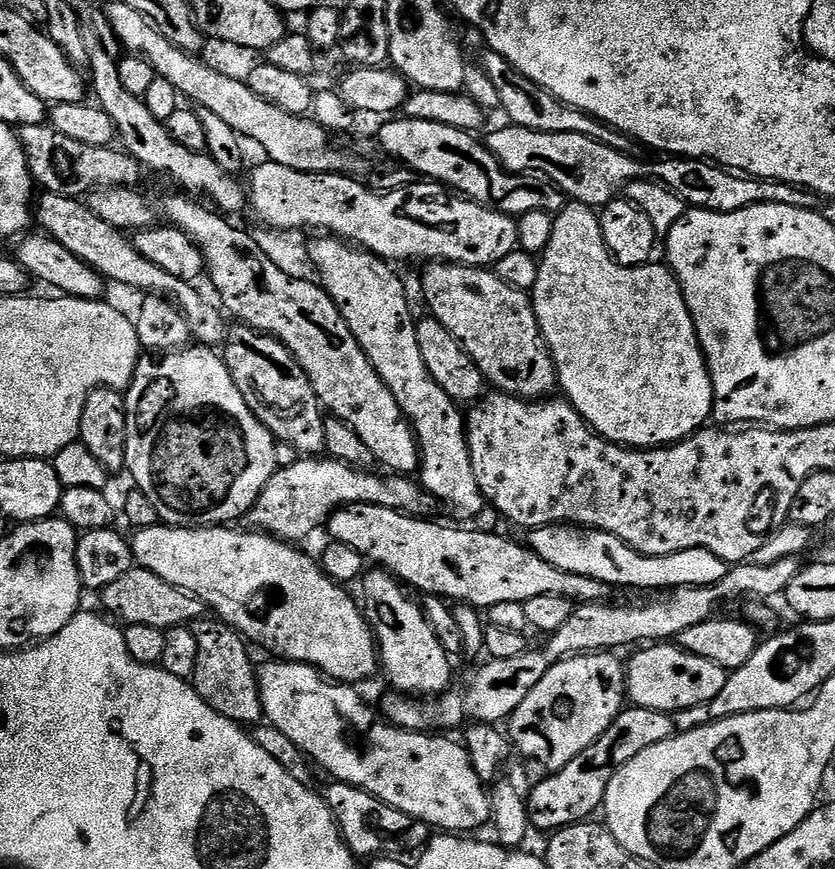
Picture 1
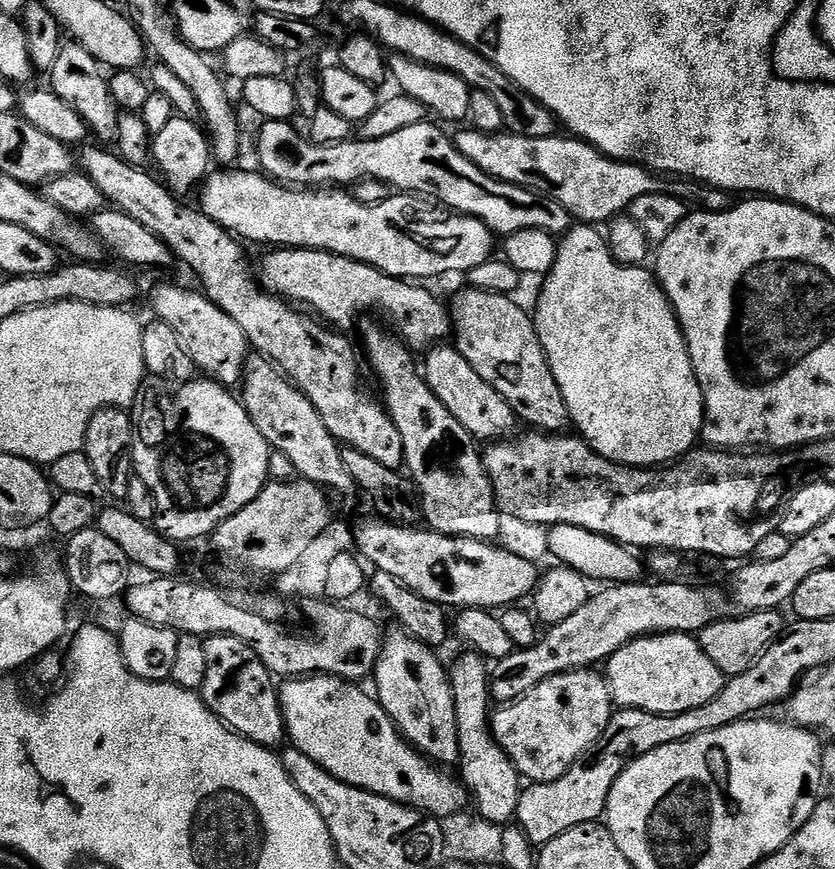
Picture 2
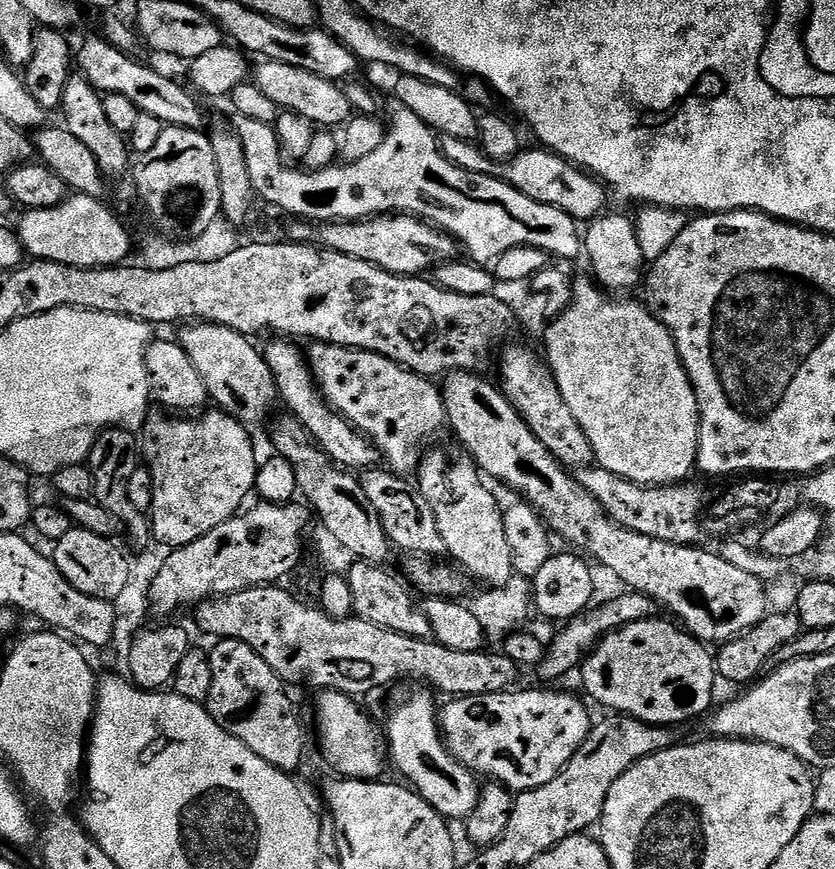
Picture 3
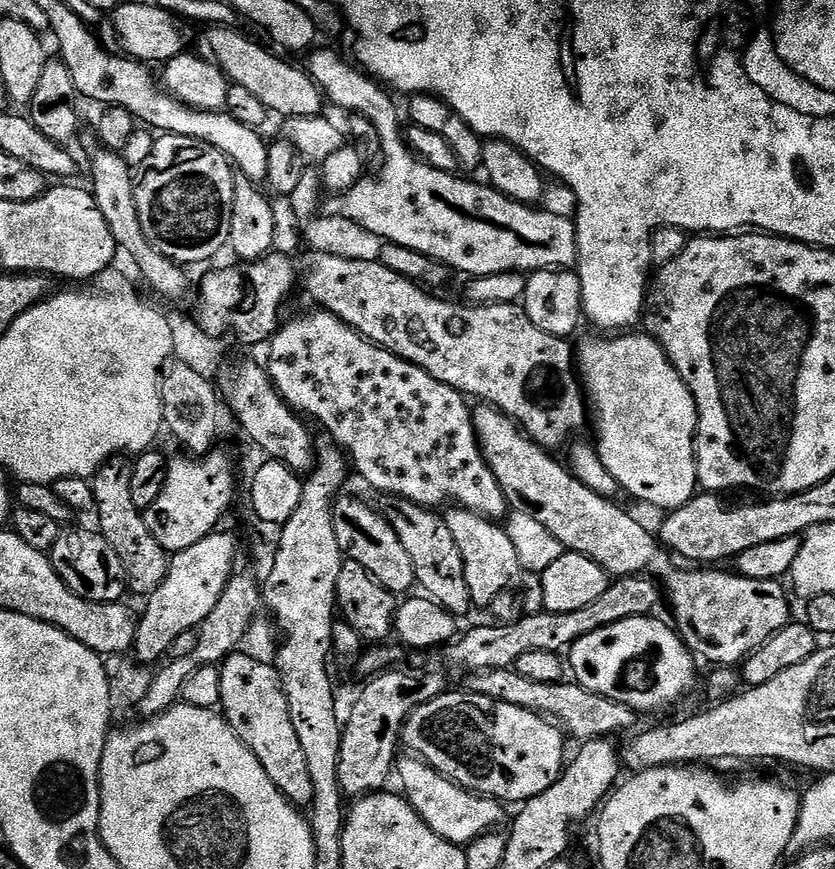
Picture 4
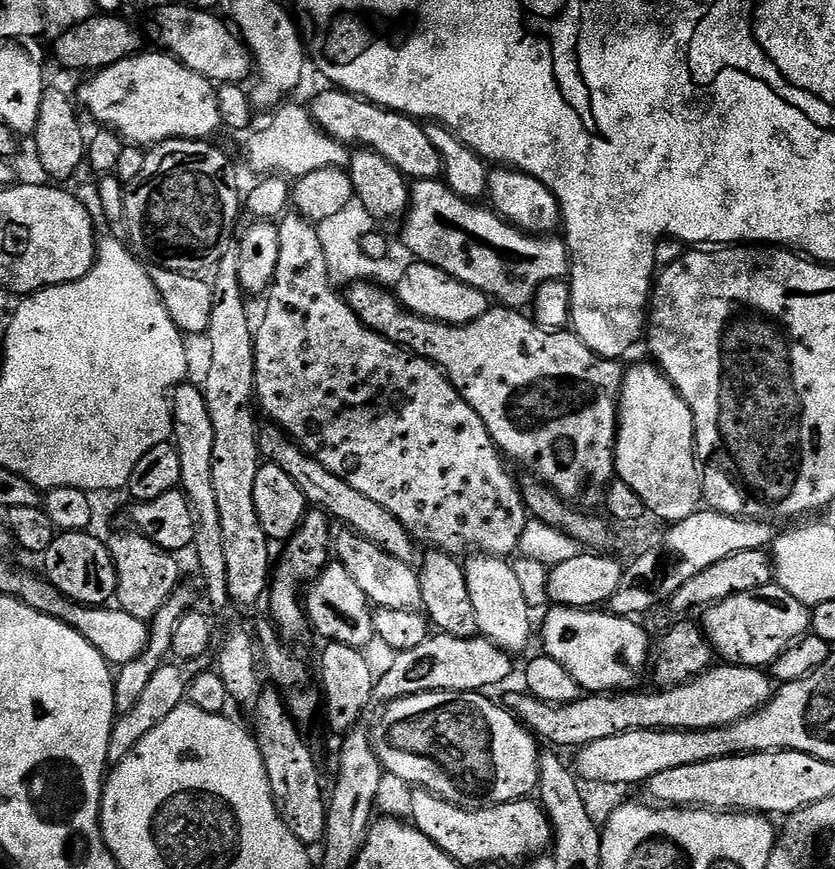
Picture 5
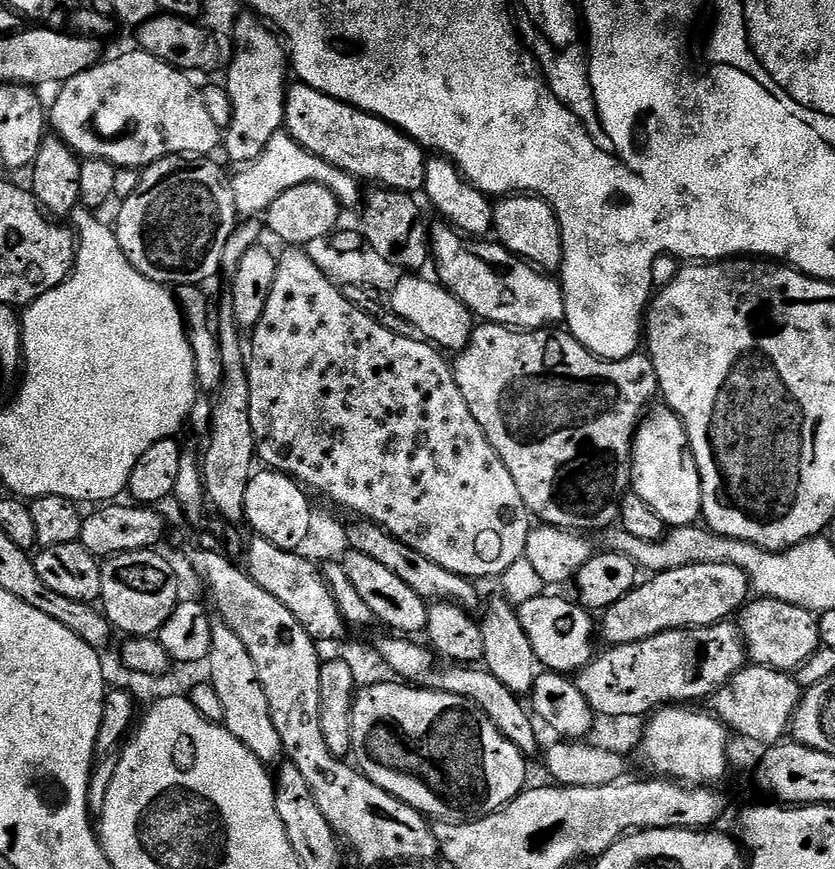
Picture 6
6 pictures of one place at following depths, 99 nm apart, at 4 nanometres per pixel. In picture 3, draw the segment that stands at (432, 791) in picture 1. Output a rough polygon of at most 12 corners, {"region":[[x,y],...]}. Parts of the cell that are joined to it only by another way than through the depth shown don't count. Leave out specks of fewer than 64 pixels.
{"region":[[344,692],[316,700],[316,736],[333,773],[385,774],[386,740]]}

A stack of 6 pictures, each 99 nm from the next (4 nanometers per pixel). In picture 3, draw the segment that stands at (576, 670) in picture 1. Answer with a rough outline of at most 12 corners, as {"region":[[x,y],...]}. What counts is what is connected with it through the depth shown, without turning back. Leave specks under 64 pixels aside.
{"region":[[568,692],[449,699],[448,753],[516,794],[546,786],[594,717]]}

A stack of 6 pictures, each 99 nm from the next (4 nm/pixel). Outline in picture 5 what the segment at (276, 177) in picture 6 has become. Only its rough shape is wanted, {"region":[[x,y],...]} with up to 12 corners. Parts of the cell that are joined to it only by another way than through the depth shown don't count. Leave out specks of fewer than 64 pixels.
{"region":[[281,105],[246,146],[257,176],[347,169],[349,147],[304,105]]}

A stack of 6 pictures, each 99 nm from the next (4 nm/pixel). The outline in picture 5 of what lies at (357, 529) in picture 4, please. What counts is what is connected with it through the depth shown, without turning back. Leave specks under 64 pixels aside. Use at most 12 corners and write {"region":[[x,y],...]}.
{"region":[[351,530],[334,556],[376,608],[415,612],[417,569]]}

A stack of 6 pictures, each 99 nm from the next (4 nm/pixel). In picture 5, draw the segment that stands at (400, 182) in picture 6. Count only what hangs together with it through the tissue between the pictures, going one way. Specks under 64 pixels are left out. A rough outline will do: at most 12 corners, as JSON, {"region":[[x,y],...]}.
{"region":[[328,91],[310,104],[340,144],[377,152],[409,181],[441,179],[421,121]]}

